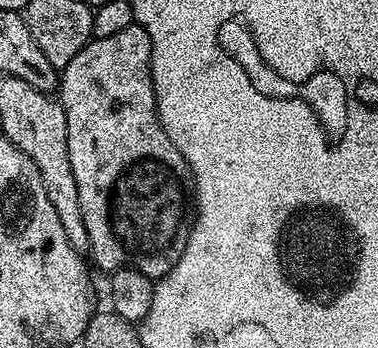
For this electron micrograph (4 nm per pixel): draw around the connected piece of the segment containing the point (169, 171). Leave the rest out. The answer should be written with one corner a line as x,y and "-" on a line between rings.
135,24
124,28
113,36
91,37
89,44
80,48
80,52
76,52
76,56
72,56
69,64
61,67
60,101
64,108
64,116
68,120
68,160
72,164
72,176
76,176
76,196
80,196
80,216
84,216
84,228
88,232
90,241
89,261
95,267
98,265
100,269
106,270
105,272
129,268
157,280
164,277
178,263
186,247
186,241
190,238
194,177
190,175
190,165
184,160
180,148
176,148
176,144
172,144
168,132
164,132
158,119
151,64
152,40
148,36
148,32
144,32
144,28
140,25

